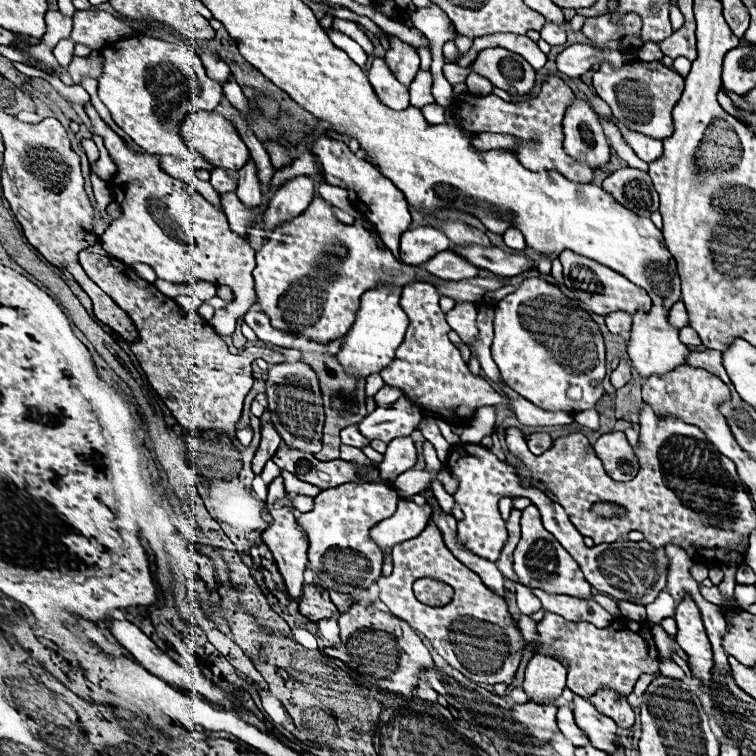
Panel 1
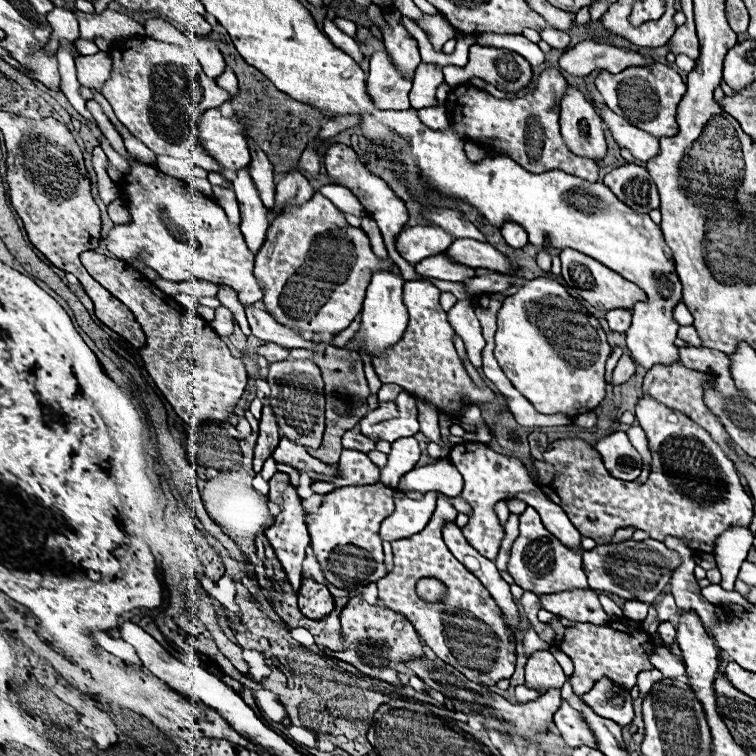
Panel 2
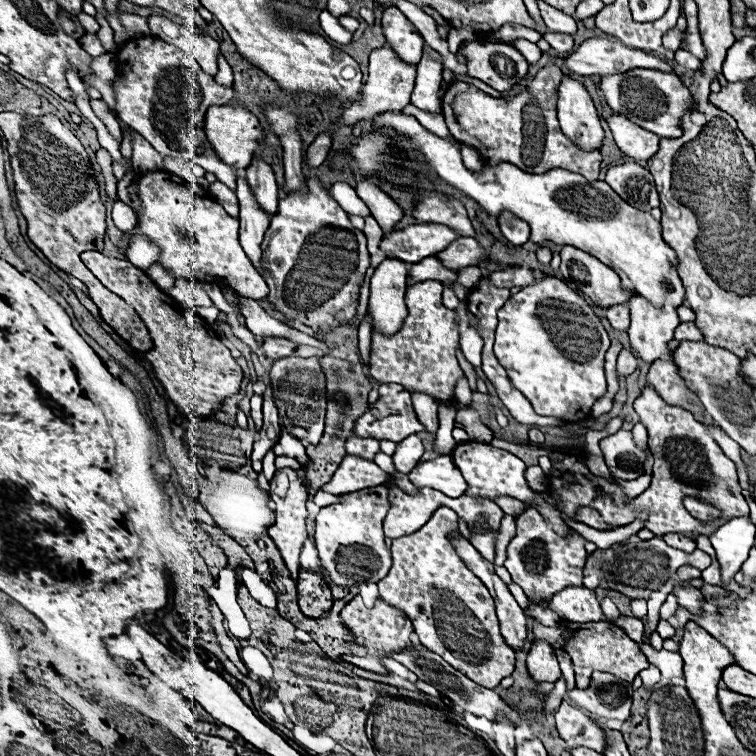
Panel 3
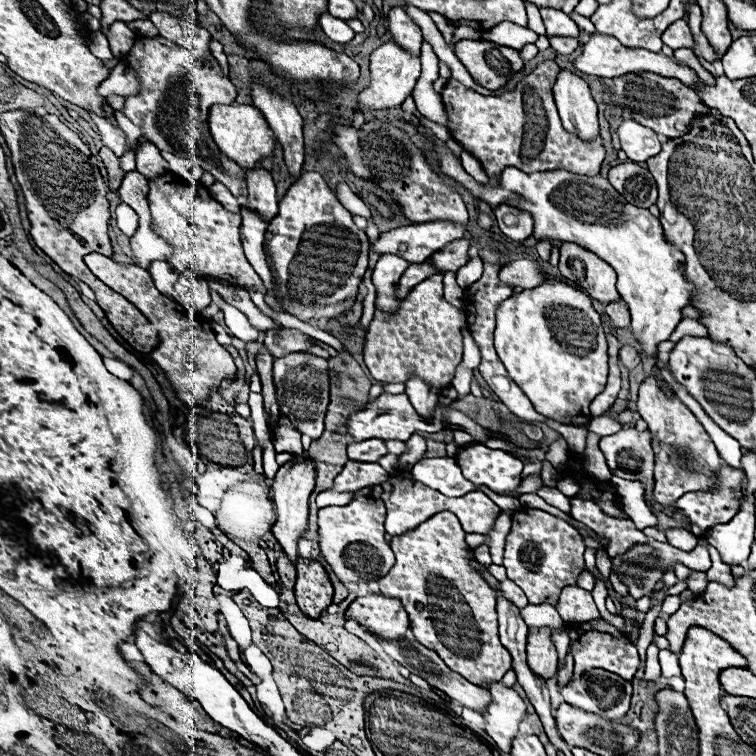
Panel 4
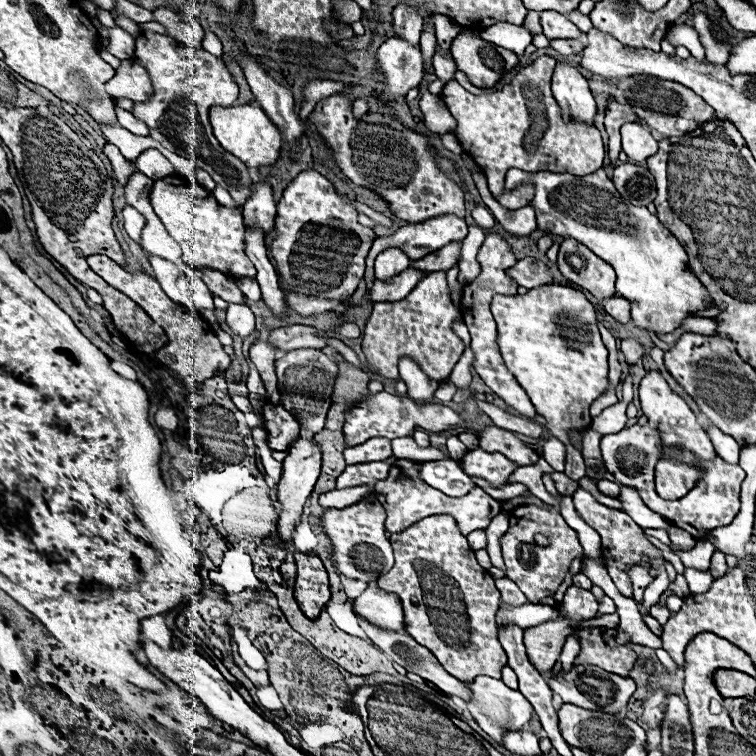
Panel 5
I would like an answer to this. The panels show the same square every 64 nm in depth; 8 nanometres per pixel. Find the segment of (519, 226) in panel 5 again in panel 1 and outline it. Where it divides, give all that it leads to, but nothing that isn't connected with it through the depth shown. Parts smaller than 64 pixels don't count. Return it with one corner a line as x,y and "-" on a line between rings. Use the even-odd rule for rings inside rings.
510,228
506,234
504,234
504,242
506,246
514,248
514,250
524,250
526,244
524,244
524,238
520,236
520,232
516,232
516,228

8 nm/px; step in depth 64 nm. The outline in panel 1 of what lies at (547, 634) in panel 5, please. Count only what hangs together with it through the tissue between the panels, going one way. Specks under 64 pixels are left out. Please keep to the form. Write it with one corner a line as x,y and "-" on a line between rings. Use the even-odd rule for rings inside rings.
540,654
530,658
522,686
530,702
536,704
556,702
558,696
562,696
564,686
566,686
566,668
558,660

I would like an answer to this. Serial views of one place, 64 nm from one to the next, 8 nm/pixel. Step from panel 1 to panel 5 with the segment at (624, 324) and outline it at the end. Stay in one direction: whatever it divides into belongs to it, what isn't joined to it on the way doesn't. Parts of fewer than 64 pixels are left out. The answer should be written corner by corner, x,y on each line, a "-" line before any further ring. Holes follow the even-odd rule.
614,296
612,300
604,300
604,310
614,320
618,320
620,324
628,324
630,322
630,304
628,304
628,300
624,300
620,296

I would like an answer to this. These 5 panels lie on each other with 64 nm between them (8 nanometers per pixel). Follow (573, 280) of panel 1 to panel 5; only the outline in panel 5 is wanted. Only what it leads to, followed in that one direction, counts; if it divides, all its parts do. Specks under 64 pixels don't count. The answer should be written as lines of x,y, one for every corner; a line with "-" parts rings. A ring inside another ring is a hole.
564,240
560,244
558,268
568,280
586,288
598,300
616,296
614,268
610,264
604,264
604,260
600,260
594,252
576,240

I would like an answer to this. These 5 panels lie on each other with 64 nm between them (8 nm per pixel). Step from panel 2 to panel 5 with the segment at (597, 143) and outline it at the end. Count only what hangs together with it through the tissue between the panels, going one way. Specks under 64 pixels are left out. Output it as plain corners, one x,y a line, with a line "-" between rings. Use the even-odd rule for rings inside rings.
556,64
552,76
552,94
562,108
564,122
582,122
586,126
594,126
596,102
590,94
586,78
572,66

